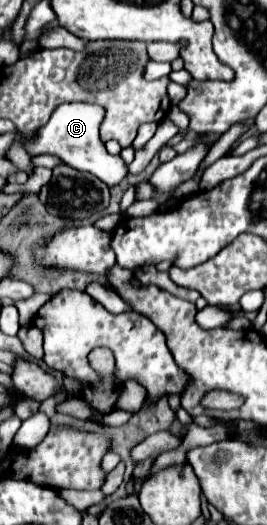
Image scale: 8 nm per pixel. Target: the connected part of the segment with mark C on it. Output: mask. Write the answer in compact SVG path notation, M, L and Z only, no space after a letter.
M70 102L70 104L60 104L54 112L46 128L42 128L36 136L36 140L28 142L22 138L24 148L28 154L54 154L60 160L64 160L68 166L80 170L80 172L90 172L96 178L100 178L104 184L110 188L120 184L124 176L128 174L128 166L120 156L112 156L106 152L104 142L98 136L100 124L104 120L104 108L100 104L88 104L88 102Z

